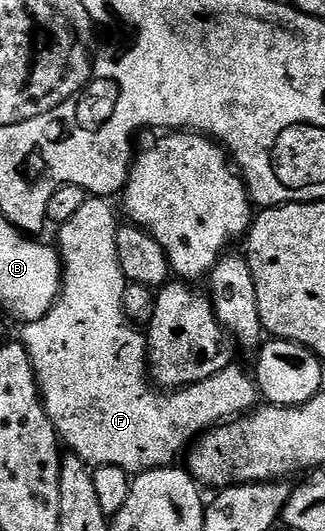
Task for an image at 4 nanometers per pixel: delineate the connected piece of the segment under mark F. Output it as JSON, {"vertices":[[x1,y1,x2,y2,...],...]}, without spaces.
{"vertices":[[87,197,83,201,83,205,77,212,71,216,71,221,60,224,55,240,56,246,59,248,61,256,61,294,57,296,57,302,53,304,53,308,45,314,43,318,34,323,26,323,20,328,21,335,19,341,27,349,27,353,31,357,31,365,35,369,35,377,37,378,37,388,41,390,41,402,45,405,47,417,53,423,53,427,57,430,57,434,64,446,68,448,72,454,80,457,86,465,93,467,102,467,103,465,119,465,119,469,130,473,140,473,143,471,153,471,157,467,168,467,178,462,177,458,182,458,183,452,198,437,205,434,206,431,232,420,234,417,240,417,256,408,259,403,259,392,252,374,249,375,243,368,238,365,231,365,227,369,223,369,219,373,215,373,215,377,211,377,207,381,199,381,193,383,189,387,178,387,176,389,158,389,151,382,151,368,147,362,147,339,144,334,141,335,136,326,130,323,125,317,123,309,123,293,127,286,127,280,123,269,119,265,119,249,115,249,115,237,119,220,113,212,113,207,108,198,105,197]]}

